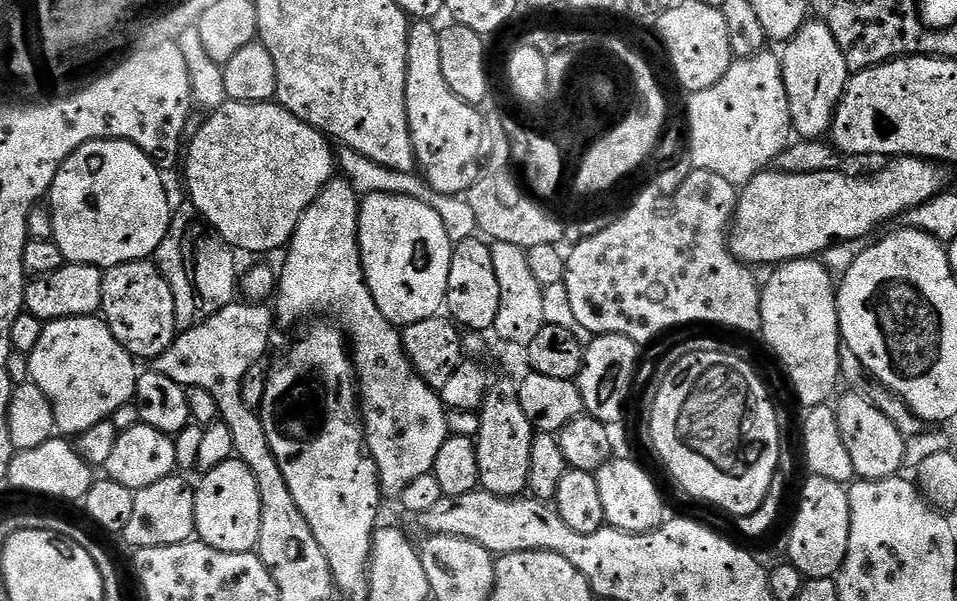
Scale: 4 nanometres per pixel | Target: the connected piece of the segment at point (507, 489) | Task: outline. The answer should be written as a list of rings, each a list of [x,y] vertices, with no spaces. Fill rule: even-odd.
[[[504,378],[491,385],[478,409],[480,429],[474,437],[480,471],[479,487],[495,496],[520,498],[528,492],[530,446],[534,429],[522,411],[520,390],[515,380]]]

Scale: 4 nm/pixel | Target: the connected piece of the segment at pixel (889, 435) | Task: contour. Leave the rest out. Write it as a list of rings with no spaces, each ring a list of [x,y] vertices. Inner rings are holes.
[[[853,391],[845,395],[841,395],[840,404],[835,405],[836,417],[838,428],[842,430],[842,442],[846,442],[846,450],[850,450],[850,462],[854,462],[857,477],[862,480],[881,480],[897,475],[904,464],[906,438],[886,414],[873,408],[867,396]]]

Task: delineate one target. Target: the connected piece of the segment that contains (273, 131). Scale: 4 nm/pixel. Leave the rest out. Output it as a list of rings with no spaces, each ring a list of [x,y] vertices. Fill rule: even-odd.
[[[228,100],[209,116],[212,117],[197,130],[188,148],[188,165],[184,172],[188,175],[188,192],[192,195],[190,203],[233,249],[241,253],[279,253],[291,240],[304,211],[334,178],[336,160],[332,157],[329,137],[275,102],[247,104]]]

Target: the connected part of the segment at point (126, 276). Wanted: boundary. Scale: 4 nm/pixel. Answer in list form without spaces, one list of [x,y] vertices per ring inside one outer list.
[[[135,260],[107,269],[100,307],[102,318],[110,326],[114,338],[133,358],[141,361],[155,361],[178,335],[174,294],[160,269],[148,260]]]

